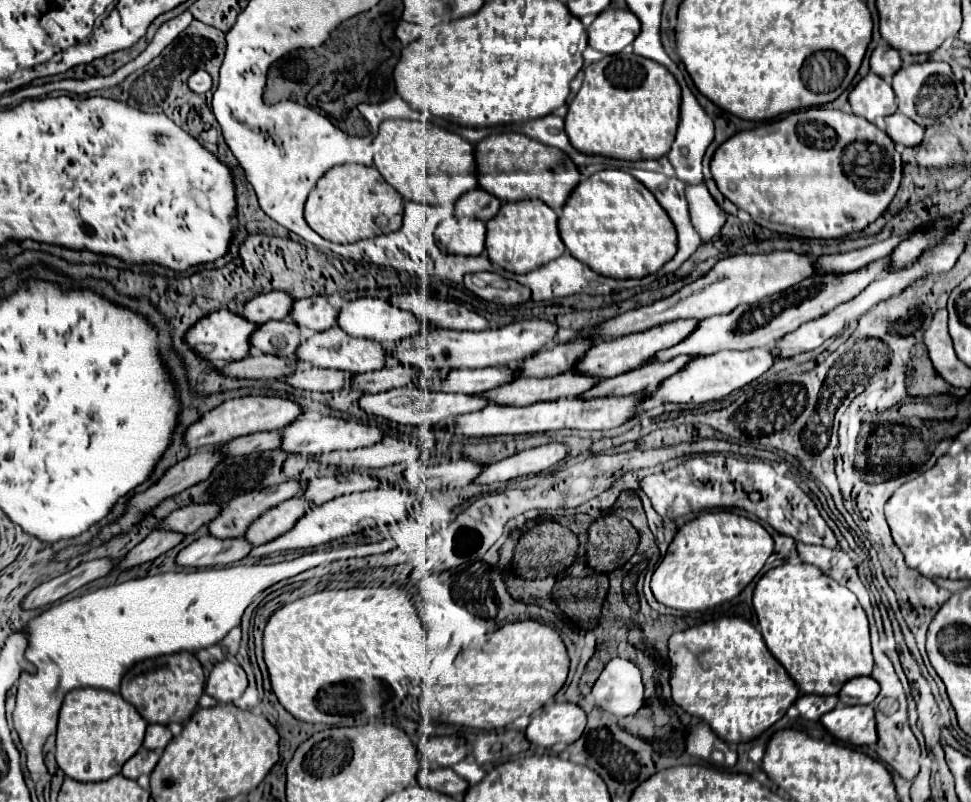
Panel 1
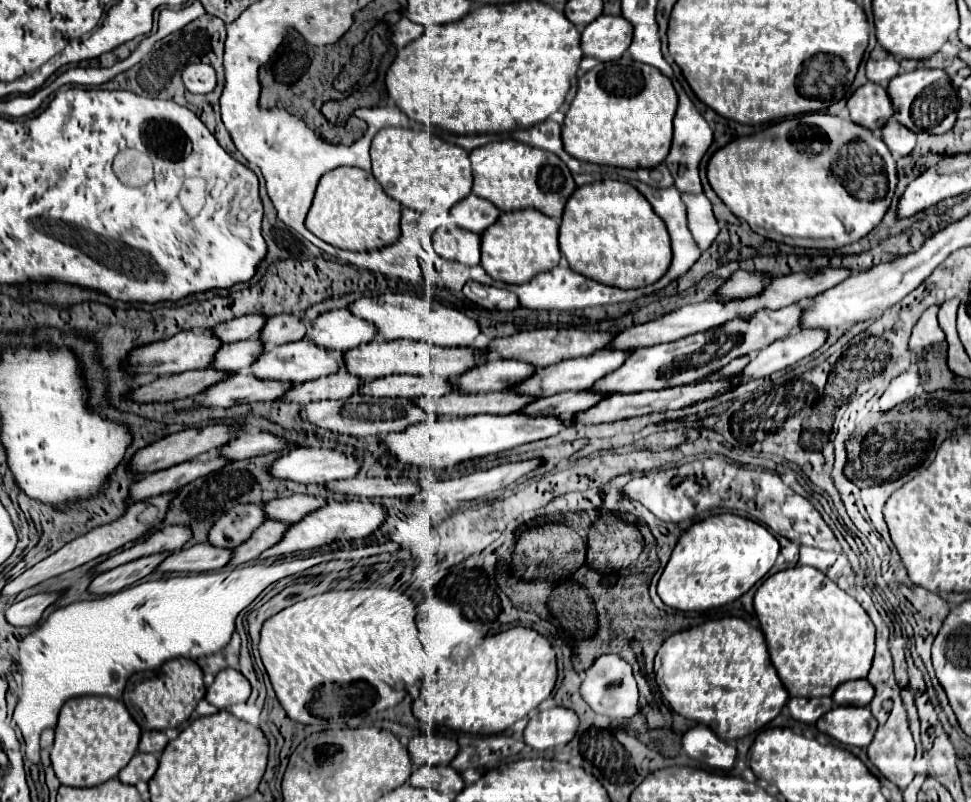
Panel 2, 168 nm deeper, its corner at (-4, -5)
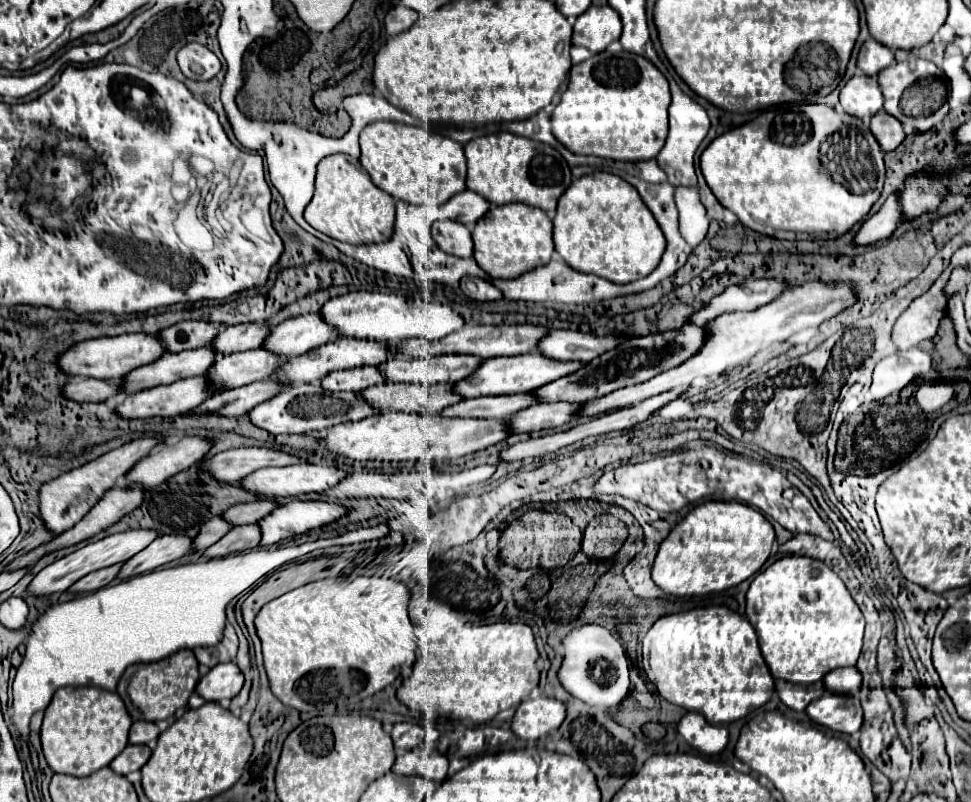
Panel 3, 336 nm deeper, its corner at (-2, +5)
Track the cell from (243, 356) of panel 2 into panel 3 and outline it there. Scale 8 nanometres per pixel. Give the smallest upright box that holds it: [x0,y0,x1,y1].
[119,347,215,395]

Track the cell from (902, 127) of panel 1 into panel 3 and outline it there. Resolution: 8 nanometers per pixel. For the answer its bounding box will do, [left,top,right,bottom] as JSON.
[871,111,905,151]

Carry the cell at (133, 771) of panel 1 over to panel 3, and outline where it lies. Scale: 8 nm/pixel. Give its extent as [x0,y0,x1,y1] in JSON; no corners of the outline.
[109,745,151,775]

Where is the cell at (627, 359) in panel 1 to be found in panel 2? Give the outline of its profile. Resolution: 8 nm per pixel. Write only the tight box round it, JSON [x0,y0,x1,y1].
[513,349,631,397]

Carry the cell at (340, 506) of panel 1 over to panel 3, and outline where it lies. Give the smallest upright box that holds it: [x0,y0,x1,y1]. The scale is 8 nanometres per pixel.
[257,501,347,547]

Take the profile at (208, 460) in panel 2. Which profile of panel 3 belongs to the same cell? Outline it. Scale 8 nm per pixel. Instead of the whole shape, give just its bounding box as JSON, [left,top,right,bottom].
[5,487,143,571]

